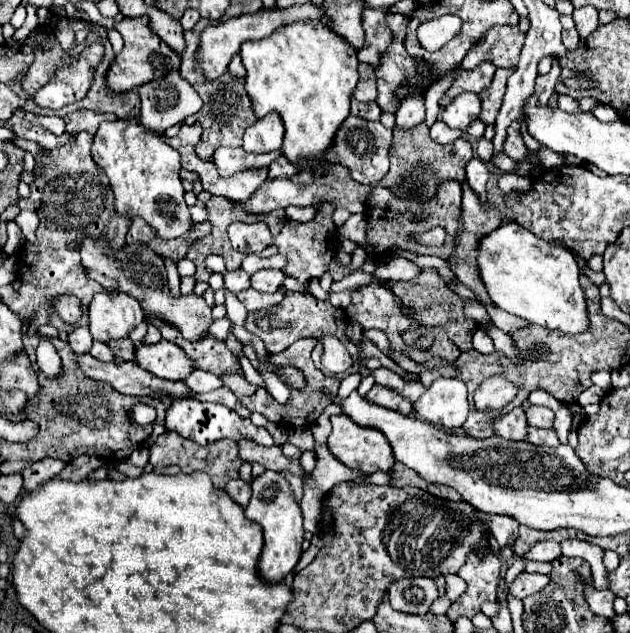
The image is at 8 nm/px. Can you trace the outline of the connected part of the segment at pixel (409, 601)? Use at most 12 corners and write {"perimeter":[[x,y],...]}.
{"perimeter":[[401,578],[387,594],[397,612],[427,614],[431,578]]}

